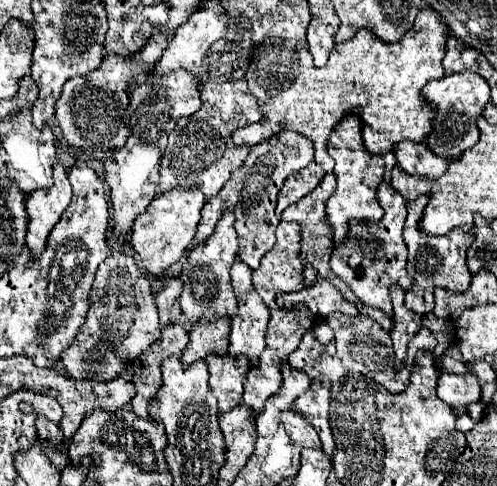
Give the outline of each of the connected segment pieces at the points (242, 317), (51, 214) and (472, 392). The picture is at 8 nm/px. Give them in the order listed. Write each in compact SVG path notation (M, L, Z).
M237 258L235 264L231 266L231 284L239 302L237 314L233 316L233 326L231 326L231 336L229 336L229 354L231 356L239 356L245 354L251 360L251 366L257 364L259 354L265 348L265 334L267 334L267 322L269 322L269 308L263 304L263 300L259 300L259 294L255 292L253 284L251 284L251 268L247 268L247 264L241 264L241 260Z
M55 162L53 166L53 178L55 184L51 188L35 190L31 192L31 196L27 196L27 212L31 220L25 242L31 248L33 256L45 250L51 228L59 222L61 212L65 212L71 202L71 184L67 180L65 168L59 162Z
M439 372L437 396L449 406L457 408L457 406L469 406L473 402L479 402L481 390L473 372L465 372L465 374Z

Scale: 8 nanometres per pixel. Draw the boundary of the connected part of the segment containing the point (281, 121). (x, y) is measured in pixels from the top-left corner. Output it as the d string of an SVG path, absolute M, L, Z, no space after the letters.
M427 6L427 8L423 8L423 12L419 12L419 16L415 18L413 28L407 30L405 36L399 42L381 42L371 30L359 30L355 34L355 38L351 38L347 42L341 42L333 48L325 68L315 68L313 66L307 42L297 44L297 42L291 42L291 40L269 40L267 38L259 44L259 48L255 48L245 78L247 78L249 88L255 94L255 98L259 98L259 102L263 104L265 118L259 124L249 124L249 126L241 128L239 132L233 132L233 142L235 144L259 144L259 142L267 140L269 136L273 136L281 130L295 130L295 132L311 138L313 144L315 144L315 160L311 162L311 166L307 166L307 168L295 172L293 176L289 176L281 190L279 190L275 209L278 216L288 206L312 192L315 186L323 180L323 176L331 170L331 156L325 150L327 140L329 140L329 134L331 134L333 126L349 110L361 108L363 140L365 140L365 146L371 154L383 156L387 150L391 150L401 140L413 140L413 142L425 140L427 132L431 132L431 124L433 124L433 118L435 118L435 108L431 108L423 100L421 90L429 80L439 80L439 78L445 76L441 60L445 56L449 36L451 36L451 30L445 24L445 20L435 10L431 10Z

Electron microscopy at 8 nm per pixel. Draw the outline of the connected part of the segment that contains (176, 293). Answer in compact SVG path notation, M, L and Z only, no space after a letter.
M175 276L175 278L169 278L157 292L157 306L159 306L161 320L179 320L181 288L183 288L183 282Z

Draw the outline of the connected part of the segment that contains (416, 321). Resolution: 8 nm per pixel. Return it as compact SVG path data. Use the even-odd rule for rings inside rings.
M393 284L391 286L391 302L393 302L393 328L391 328L391 338L393 346L407 346L409 340L421 330L421 316L407 310L403 304L403 290Z

